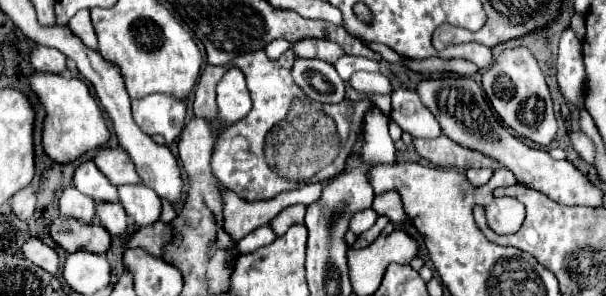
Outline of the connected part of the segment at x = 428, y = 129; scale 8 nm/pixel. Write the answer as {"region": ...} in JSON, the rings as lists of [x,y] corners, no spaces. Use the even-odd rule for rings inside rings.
{"region":[[[397,89],[391,95],[391,119],[413,137],[435,139],[441,135],[441,127],[431,111],[421,103],[415,91]]]}

